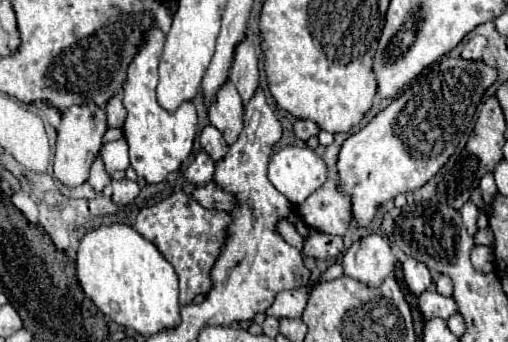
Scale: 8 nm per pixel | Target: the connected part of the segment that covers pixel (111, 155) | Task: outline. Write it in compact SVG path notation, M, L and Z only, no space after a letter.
M124 139L120 141L110 141L102 147L102 161L104 161L104 169L108 175L112 175L118 169L128 169L130 167L130 159L128 159L128 145Z

